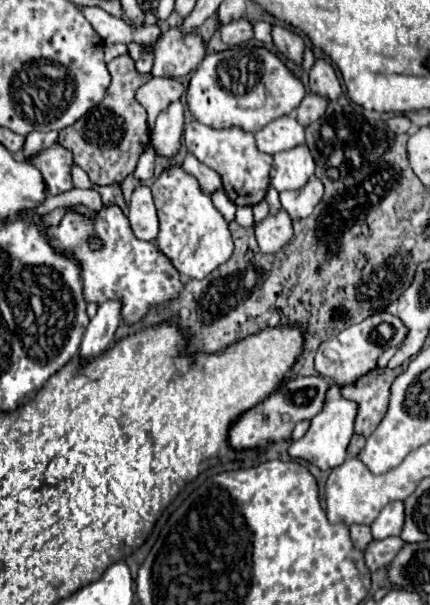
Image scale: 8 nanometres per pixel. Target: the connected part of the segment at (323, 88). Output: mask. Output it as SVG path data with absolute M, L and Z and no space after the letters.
M318 59L310 71L310 91L320 97L326 97L330 101L336 101L342 95L340 81L338 81L332 65L326 63L324 59Z

